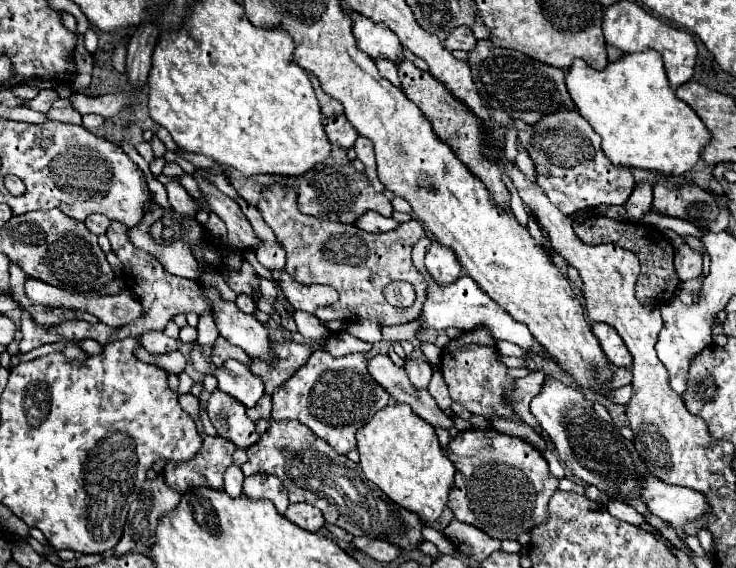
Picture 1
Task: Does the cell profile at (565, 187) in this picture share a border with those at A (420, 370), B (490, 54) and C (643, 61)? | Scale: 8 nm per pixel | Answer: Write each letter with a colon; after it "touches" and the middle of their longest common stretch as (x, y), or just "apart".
A: apart
B: touches (546, 114)
C: touches (600, 140)

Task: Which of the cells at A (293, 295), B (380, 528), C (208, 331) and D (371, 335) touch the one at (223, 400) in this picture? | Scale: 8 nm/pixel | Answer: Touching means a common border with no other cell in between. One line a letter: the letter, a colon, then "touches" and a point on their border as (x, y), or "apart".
A: apart
B: touches (257, 434)
C: apart
D: apart

